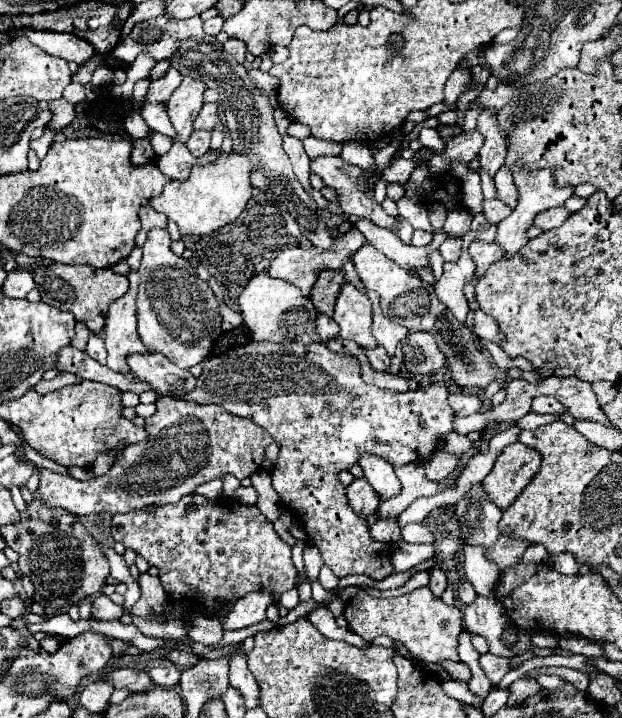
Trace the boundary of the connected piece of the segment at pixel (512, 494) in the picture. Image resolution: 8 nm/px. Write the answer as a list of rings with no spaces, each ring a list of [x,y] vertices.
[[[510,444],[496,458],[482,488],[500,510],[506,510],[538,472],[538,464],[538,452],[524,444]]]

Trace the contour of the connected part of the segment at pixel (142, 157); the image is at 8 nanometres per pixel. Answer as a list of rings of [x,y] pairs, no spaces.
[[[146,138],[146,140],[142,140],[142,142],[134,142],[134,156],[132,156],[132,160],[134,160],[134,164],[144,164],[144,162],[150,162],[150,160],[154,160],[154,150],[152,150],[152,146],[150,146],[150,138]]]

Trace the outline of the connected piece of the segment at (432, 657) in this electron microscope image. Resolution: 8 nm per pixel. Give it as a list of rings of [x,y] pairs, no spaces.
[[[416,588],[410,594],[398,598],[374,598],[370,594],[358,594],[346,602],[344,618],[348,620],[348,628],[362,636],[364,640],[374,640],[376,636],[388,636],[394,642],[400,642],[408,648],[408,652],[422,662],[440,662],[440,660],[458,660],[458,636],[462,632],[462,612],[456,606],[446,606],[442,600],[434,598],[430,588]]]

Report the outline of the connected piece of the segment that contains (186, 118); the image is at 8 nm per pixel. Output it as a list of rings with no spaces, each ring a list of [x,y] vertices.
[[[184,78],[182,84],[170,94],[166,106],[168,106],[168,116],[170,122],[176,130],[176,136],[172,136],[172,142],[180,142],[186,144],[186,140],[192,134],[192,122],[194,116],[200,112],[202,108],[202,94],[206,90],[206,84],[202,84],[202,80],[194,80],[194,78]]]

